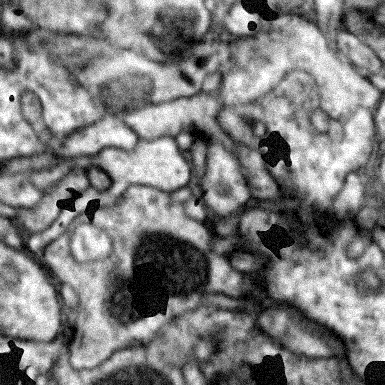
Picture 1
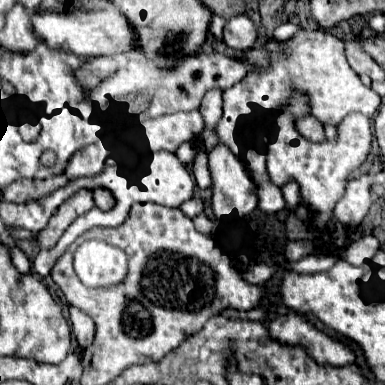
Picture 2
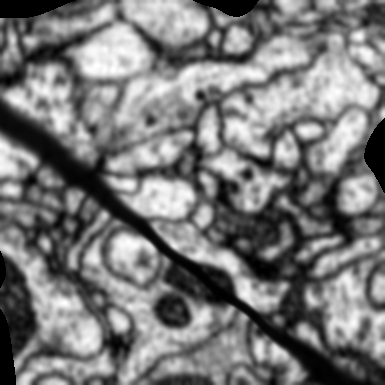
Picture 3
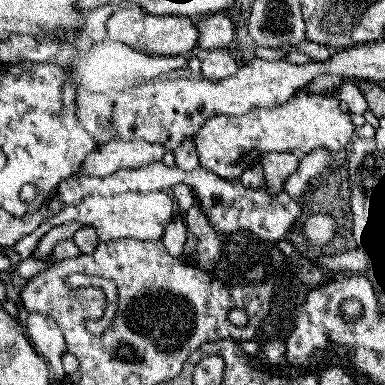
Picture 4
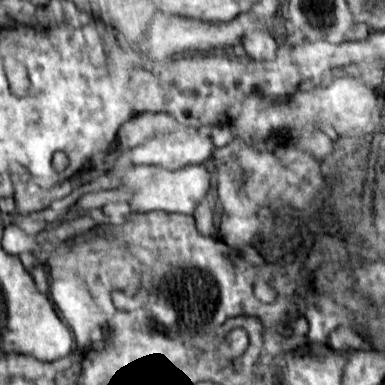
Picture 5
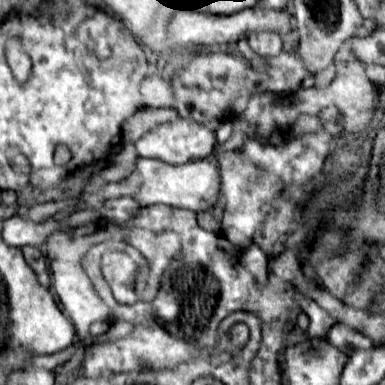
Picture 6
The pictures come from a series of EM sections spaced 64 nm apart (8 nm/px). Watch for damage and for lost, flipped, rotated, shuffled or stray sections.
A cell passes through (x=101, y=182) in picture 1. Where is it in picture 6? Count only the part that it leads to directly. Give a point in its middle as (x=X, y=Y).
(x=121, y=211)

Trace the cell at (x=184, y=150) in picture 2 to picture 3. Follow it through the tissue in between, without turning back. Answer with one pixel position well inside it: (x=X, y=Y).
(x=187, y=168)

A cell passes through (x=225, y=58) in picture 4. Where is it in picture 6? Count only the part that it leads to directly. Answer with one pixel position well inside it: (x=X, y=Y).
(x=266, y=46)

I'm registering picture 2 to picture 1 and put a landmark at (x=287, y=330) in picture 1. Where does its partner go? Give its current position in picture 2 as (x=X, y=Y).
(x=296, y=339)

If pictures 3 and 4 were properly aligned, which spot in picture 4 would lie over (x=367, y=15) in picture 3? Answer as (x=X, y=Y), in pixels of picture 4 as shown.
(x=343, y=51)

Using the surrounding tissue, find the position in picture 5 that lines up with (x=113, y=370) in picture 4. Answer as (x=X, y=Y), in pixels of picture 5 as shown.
(x=136, y=341)

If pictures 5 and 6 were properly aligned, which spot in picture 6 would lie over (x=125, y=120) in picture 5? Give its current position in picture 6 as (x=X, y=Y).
(x=128, y=113)

